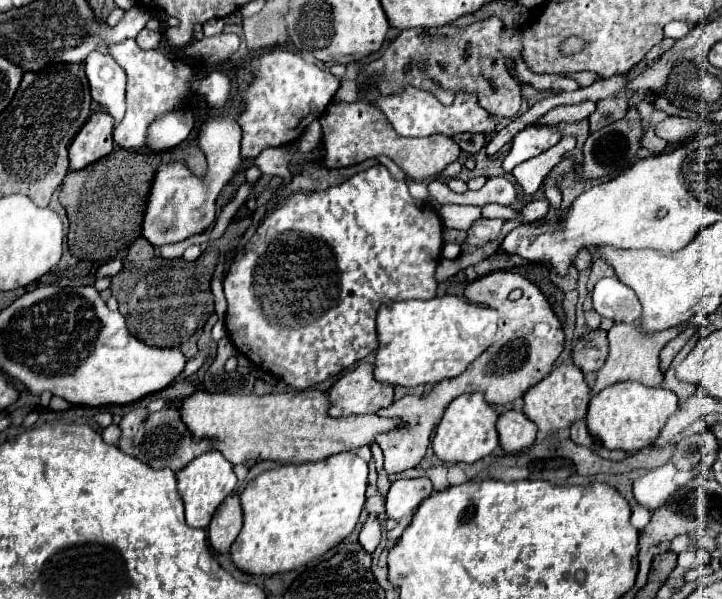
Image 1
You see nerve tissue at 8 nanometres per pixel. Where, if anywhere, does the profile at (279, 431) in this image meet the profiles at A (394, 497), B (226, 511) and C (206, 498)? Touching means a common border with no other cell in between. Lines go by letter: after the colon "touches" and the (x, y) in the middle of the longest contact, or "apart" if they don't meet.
A: apart
B: apart
C: touches (224, 456)

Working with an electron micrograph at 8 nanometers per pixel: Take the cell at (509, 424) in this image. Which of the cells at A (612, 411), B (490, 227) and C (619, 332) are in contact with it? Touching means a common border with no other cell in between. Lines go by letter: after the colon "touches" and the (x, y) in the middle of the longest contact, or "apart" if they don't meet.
A: apart
B: apart
C: apart

